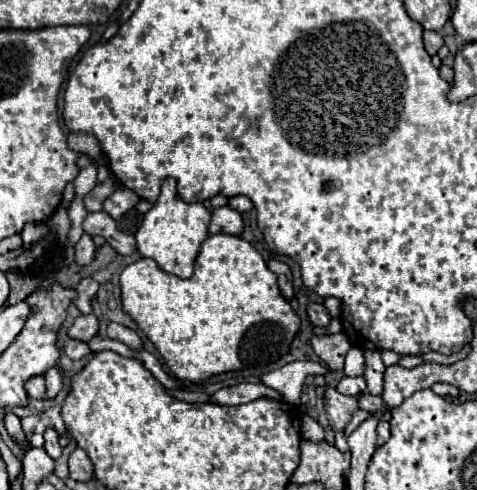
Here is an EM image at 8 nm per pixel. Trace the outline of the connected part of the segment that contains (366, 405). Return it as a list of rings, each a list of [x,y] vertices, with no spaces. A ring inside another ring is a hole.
[[[361,394],[361,396],[359,396],[359,408],[367,410],[367,412],[371,412],[371,414],[383,410],[383,406],[385,406],[385,402],[383,402],[381,396],[373,396],[373,394]]]

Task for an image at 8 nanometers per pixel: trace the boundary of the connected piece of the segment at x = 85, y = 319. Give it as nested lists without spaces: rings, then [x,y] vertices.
[[[89,314],[89,316],[79,316],[77,320],[75,320],[75,324],[69,328],[69,338],[75,338],[75,340],[81,340],[81,342],[89,342],[95,334],[97,334],[97,330],[99,330],[99,322],[97,322],[97,318],[93,316],[93,314]]]

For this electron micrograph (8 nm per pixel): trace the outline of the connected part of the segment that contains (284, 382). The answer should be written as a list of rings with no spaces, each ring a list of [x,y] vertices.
[[[291,362],[283,368],[277,368],[273,372],[267,372],[261,376],[263,384],[277,390],[285,402],[299,400],[301,386],[307,374],[327,374],[329,368],[321,362]]]

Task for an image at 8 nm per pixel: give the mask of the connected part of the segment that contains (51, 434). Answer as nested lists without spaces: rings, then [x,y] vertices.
[[[55,430],[45,432],[45,450],[53,460],[57,460],[62,455],[62,448],[59,446]]]

